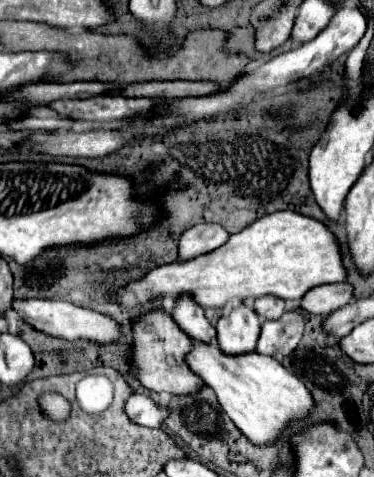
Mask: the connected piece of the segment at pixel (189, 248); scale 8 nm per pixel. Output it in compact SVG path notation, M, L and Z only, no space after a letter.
M197 224L189 228L179 240L179 260L191 260L213 252L227 242L229 234L219 224Z

